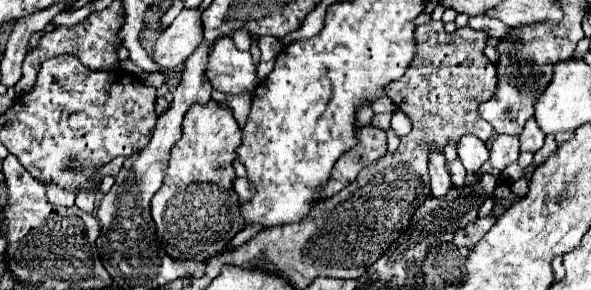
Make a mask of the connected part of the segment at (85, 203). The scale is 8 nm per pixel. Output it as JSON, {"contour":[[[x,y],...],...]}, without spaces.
{"contour":[[[82,191],[76,195],[75,205],[87,213],[92,213],[95,208],[96,192]]]}

